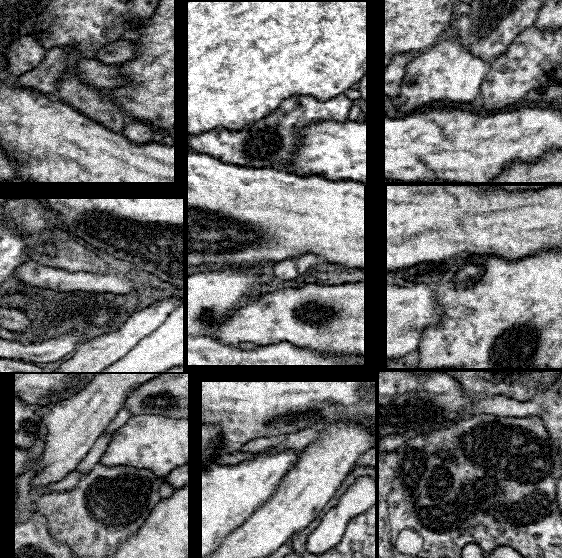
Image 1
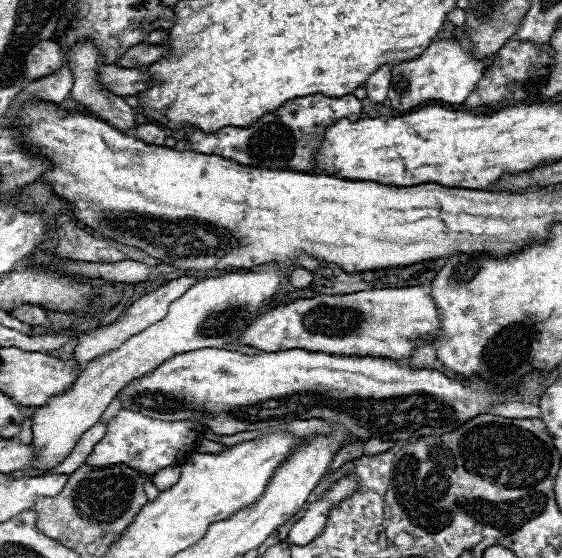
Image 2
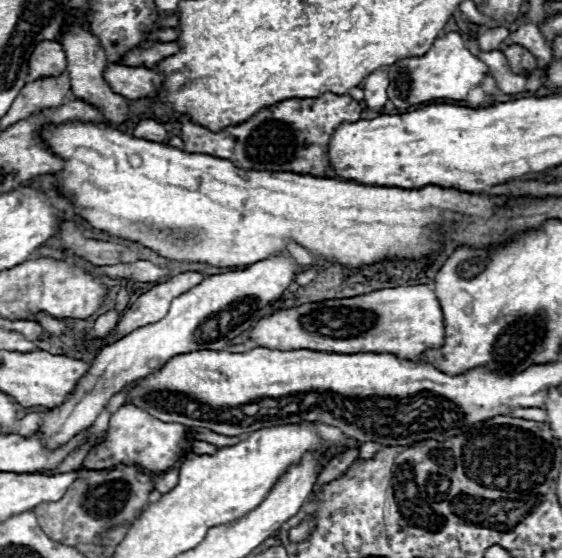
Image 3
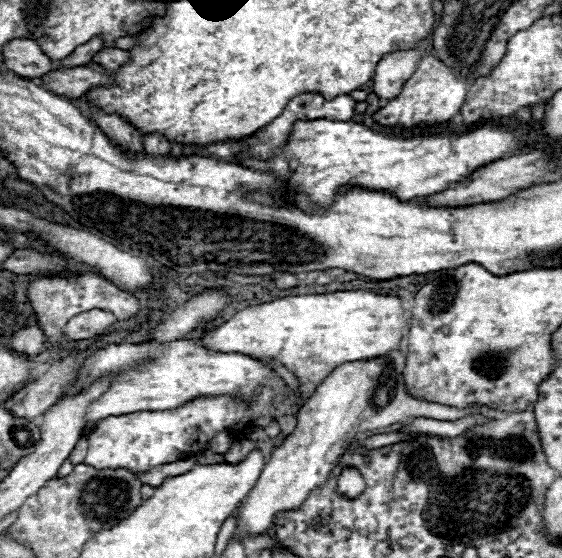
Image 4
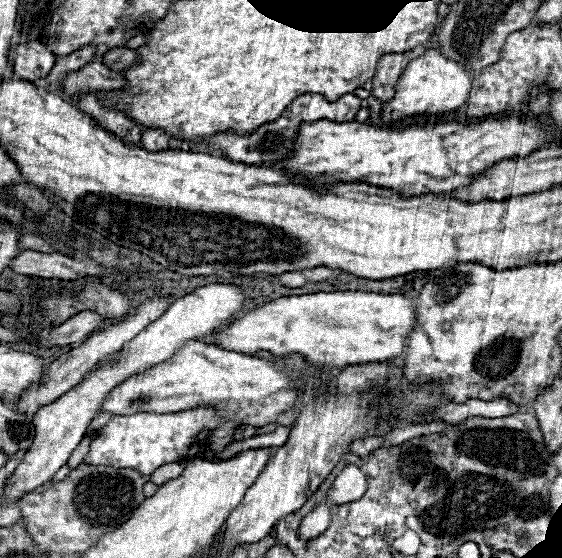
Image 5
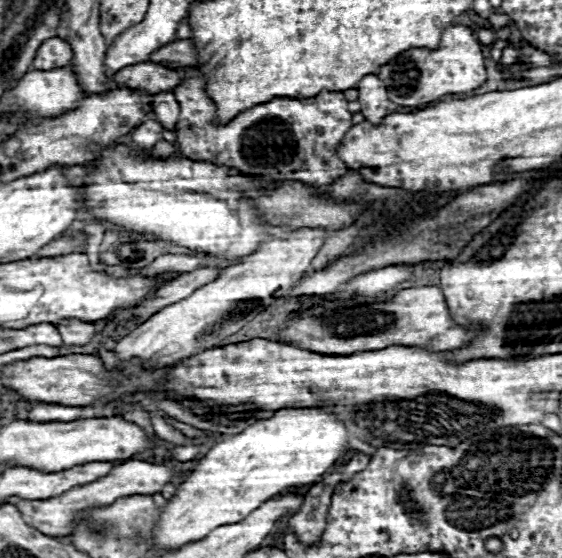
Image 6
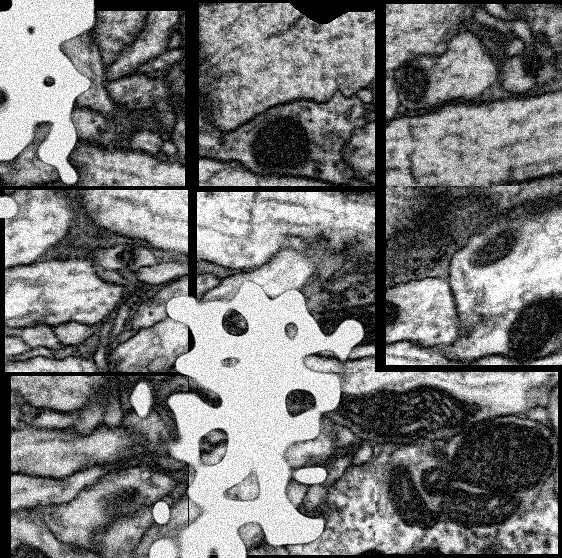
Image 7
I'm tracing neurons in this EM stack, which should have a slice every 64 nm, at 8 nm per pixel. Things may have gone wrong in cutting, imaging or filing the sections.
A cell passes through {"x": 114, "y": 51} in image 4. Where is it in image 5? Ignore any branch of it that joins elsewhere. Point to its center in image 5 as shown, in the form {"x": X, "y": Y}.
{"x": 120, "y": 59}

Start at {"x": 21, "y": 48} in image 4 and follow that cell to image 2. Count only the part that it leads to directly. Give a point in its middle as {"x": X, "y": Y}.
{"x": 47, "y": 58}

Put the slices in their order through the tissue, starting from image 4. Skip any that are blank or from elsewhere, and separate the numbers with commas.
4, 5, 1, 2, 3, 7, 6

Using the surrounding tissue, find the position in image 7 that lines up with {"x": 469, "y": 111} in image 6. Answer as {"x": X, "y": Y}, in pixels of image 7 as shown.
{"x": 480, "y": 114}

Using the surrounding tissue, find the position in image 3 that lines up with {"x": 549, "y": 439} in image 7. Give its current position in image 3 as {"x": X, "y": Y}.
{"x": 554, "y": 443}

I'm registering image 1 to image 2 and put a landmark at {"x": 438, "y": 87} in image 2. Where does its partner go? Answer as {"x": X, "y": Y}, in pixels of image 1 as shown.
{"x": 448, "y": 83}

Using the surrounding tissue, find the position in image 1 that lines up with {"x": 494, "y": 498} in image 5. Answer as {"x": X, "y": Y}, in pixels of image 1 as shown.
{"x": 498, "y": 498}

